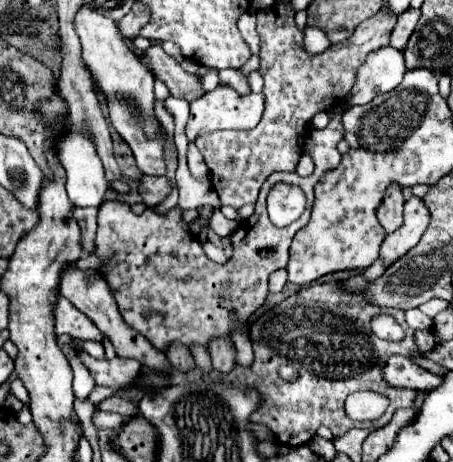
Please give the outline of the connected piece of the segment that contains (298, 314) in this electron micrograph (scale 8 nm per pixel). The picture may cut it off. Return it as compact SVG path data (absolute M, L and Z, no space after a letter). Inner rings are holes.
M337 282L303 286L299 294L273 306L251 324L251 342L255 360L249 368L235 366L229 374L221 374L217 382L229 382L233 386L253 386L263 396L263 406L251 416L251 422L265 424L275 432L277 440L285 446L301 446L309 442L319 426L327 426L333 436L341 436L351 428L381 428L385 426L395 408L409 408L415 400L415 390L399 390L389 386L381 378L381 364L387 356L409 356L417 350L413 330L407 326L403 312L395 308L379 308L365 298L355 296L339 288ZM377 312L393 316L405 330L405 338L399 342L381 340L371 330L371 320ZM279 366L293 366L299 378L287 382L279 376ZM355 390L375 390L391 400L389 410L377 422L355 422L345 416L343 402L347 394Z

